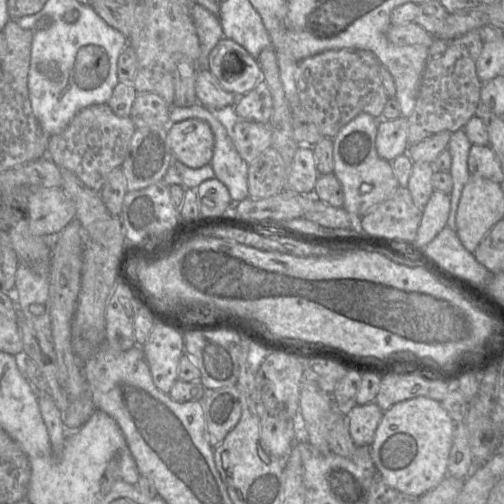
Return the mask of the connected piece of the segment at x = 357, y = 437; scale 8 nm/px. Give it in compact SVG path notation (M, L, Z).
M375 402L358 405L346 415L349 434L356 447L370 446L375 431L383 417L383 411Z

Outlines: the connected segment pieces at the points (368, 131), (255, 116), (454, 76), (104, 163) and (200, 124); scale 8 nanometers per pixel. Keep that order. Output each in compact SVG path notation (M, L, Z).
M361 113L333 138L333 173L342 186L342 207L355 219L360 219L373 207L385 201L399 187L391 162L380 158L376 151L377 128L377 119Z
M261 79L251 91L238 97L234 109L241 120L269 123L273 101L266 82Z
M479 29L449 41L447 50L429 59L424 69L418 96L412 114L407 118L408 143L417 144L443 131L454 133L468 123L478 112L483 83L476 72L476 61L483 41Z
M108 104L81 109L58 134L49 137L47 155L60 168L73 172L86 186L99 192L109 173L121 166L136 127L131 117L116 115Z
M198 118L169 123L168 144L173 157L190 168L201 168L211 162L214 134L210 125Z

